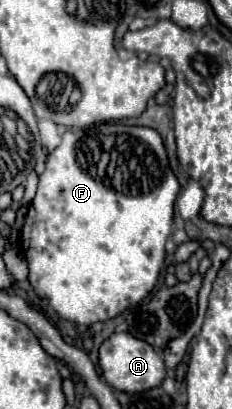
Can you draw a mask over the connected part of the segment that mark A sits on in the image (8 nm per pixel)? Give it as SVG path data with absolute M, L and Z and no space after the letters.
M113 333L109 339L103 341L103 345L99 349L99 367L103 371L105 381L115 391L125 391L125 393L149 391L153 387L159 387L161 381L165 379L163 359L153 351L153 347L149 343L139 341L129 333Z

